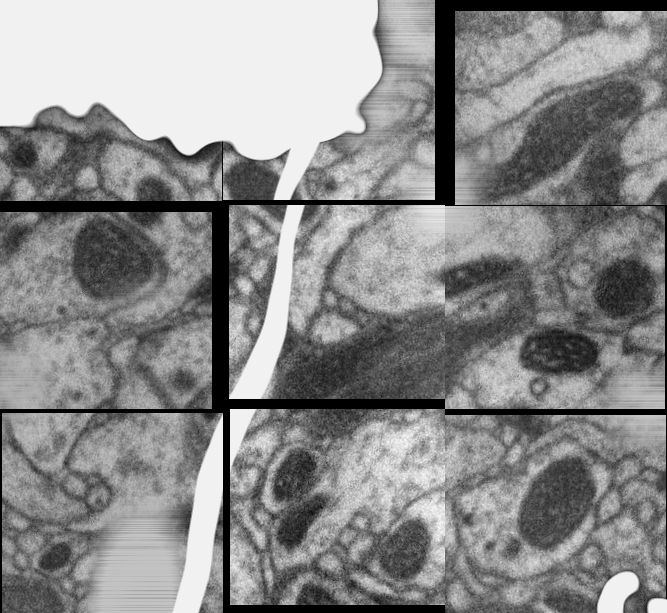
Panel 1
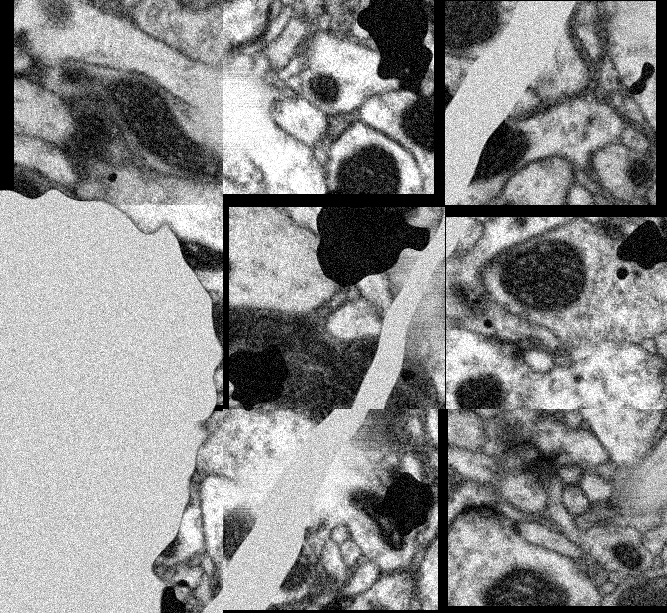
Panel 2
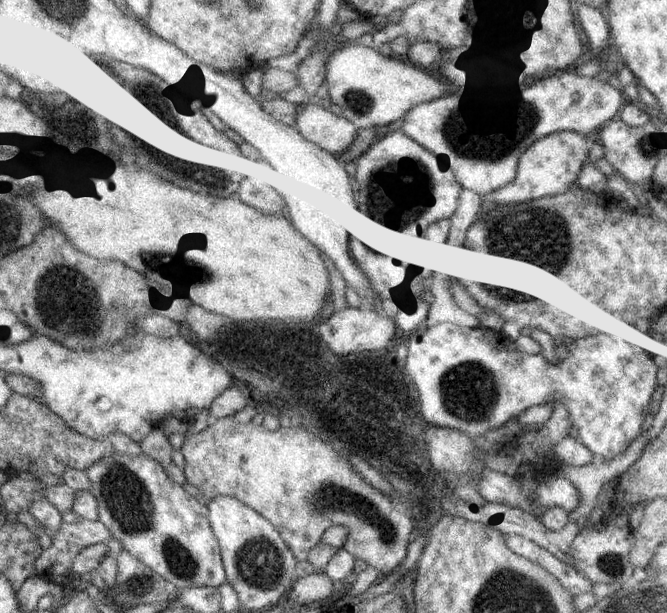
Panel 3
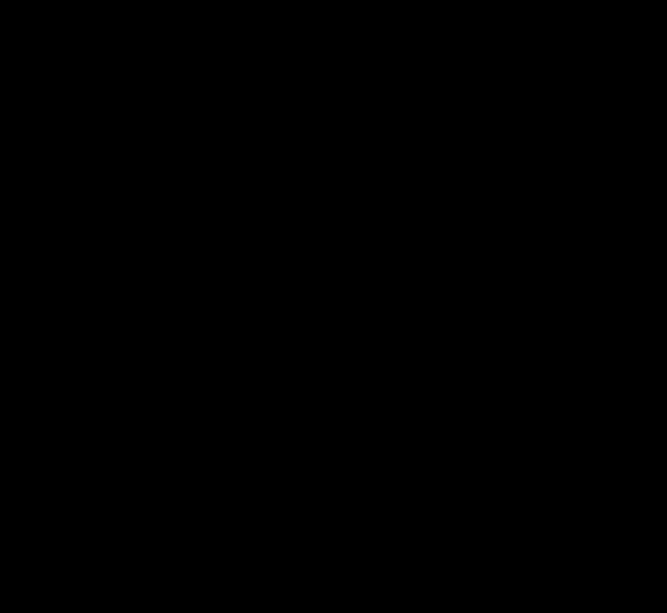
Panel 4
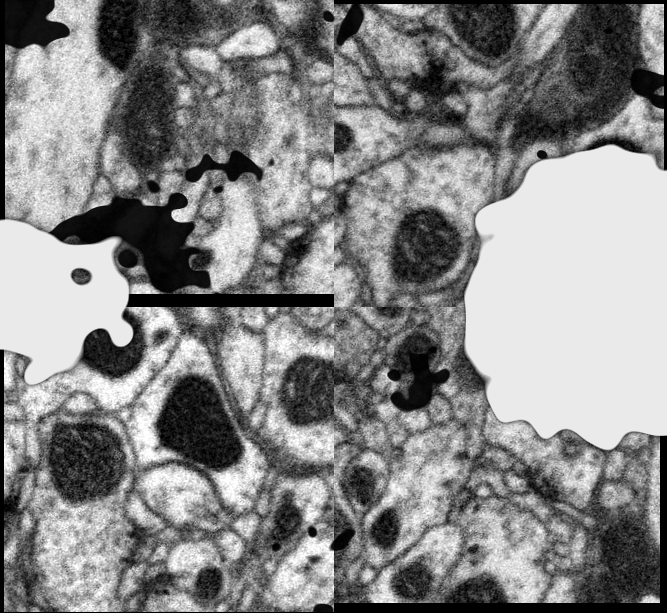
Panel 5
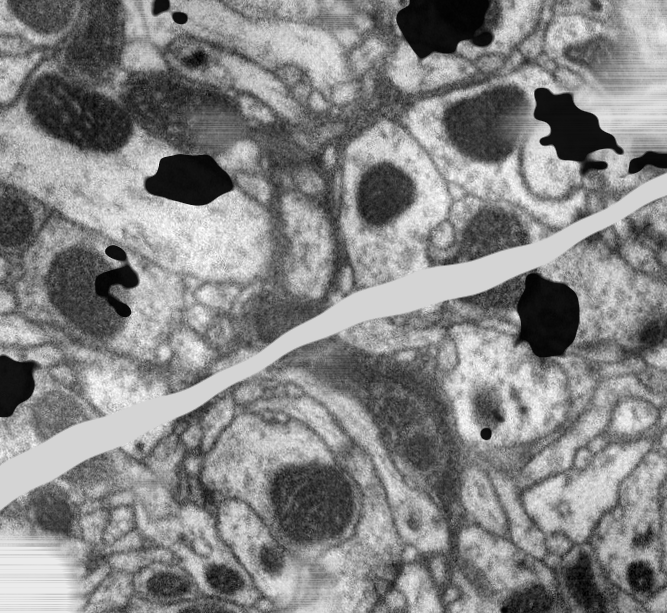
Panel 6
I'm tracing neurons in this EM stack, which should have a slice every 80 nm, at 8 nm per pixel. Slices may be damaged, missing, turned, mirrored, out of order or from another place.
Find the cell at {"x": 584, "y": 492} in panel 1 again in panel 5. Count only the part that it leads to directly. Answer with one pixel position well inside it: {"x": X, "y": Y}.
{"x": 432, "y": 468}

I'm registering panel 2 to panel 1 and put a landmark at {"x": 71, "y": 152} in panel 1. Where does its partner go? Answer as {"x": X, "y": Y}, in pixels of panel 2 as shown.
{"x": 587, "y": 168}

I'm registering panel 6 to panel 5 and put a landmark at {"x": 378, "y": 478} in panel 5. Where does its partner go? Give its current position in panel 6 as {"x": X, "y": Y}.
{"x": 161, "y": 571}

